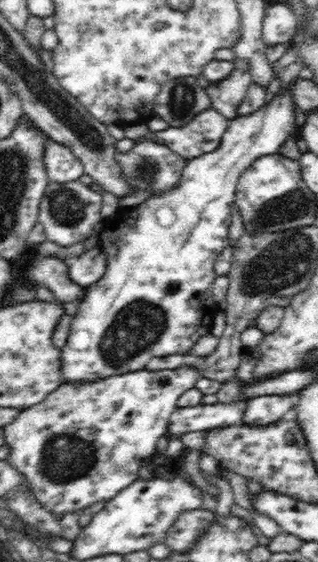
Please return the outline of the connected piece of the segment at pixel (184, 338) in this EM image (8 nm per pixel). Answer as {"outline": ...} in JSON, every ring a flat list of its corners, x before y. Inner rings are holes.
{"outline":[[289,85,261,109,229,120,217,149,190,159,173,189,151,196,136,207,118,209,115,216,103,219,99,247,107,258,106,271,99,281,86,288,87,295,72,317,67,343,60,349,65,384,85,385,95,383,99,378,145,370,151,358,189,354,193,344,210,333,213,319,221,310,213,299,212,285,218,276,214,263,217,256,231,245,229,209,235,200,239,178,257,158,277,154,287,138,299,137,294,107]]}

